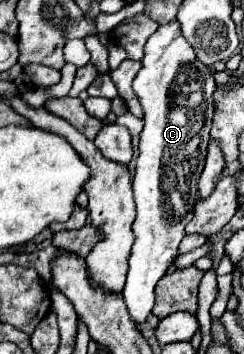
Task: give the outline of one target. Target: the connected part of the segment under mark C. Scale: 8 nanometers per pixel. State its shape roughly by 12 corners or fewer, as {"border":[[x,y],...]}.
{"border":[[174,19],[132,83],[144,111],[124,303],[136,327],[186,237],[216,89]]}

